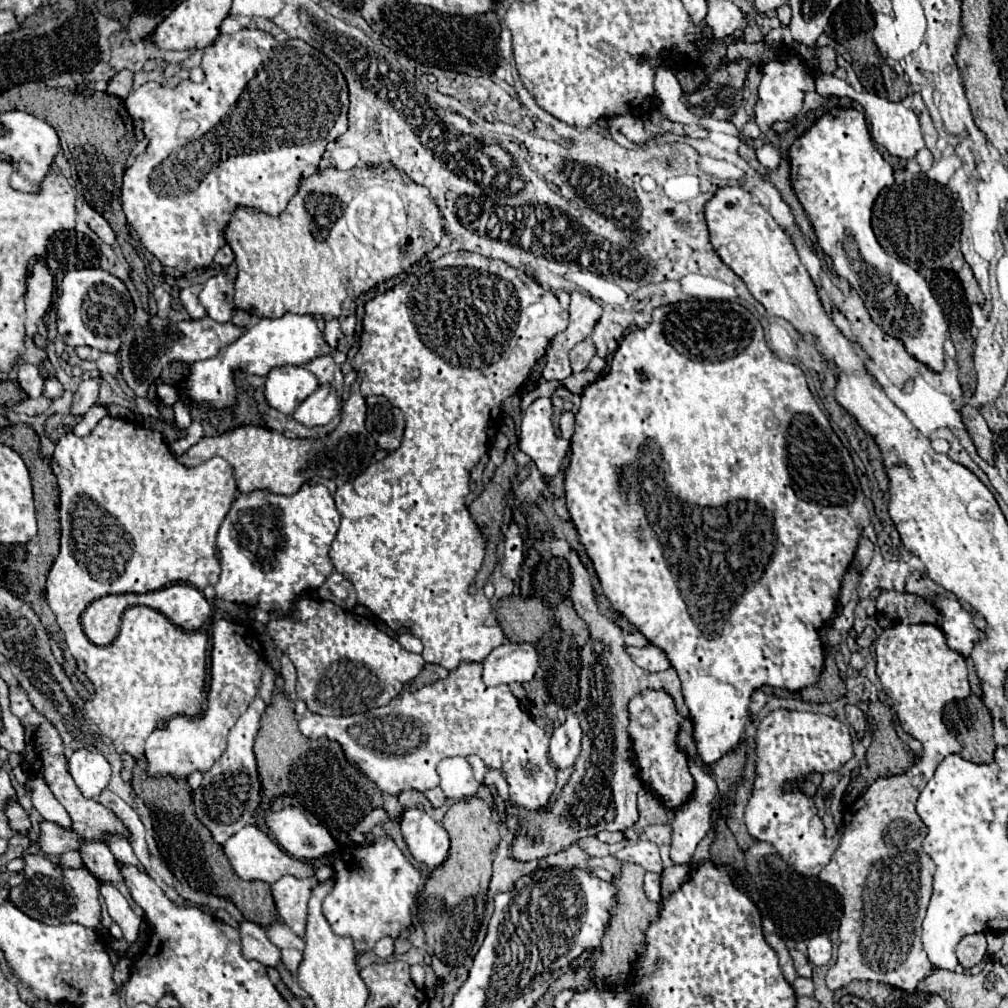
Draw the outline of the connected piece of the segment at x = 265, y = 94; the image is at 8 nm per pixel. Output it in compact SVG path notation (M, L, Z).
M242 29L232 35L220 35L214 45L204 49L202 69L206 73L202 83L184 79L176 87L166 87L166 85L148 81L140 89L130 93L124 101L126 109L130 107L130 115L144 121L144 135L148 137L148 147L142 155L136 157L134 165L126 169L122 197L120 197L122 209L126 213L128 223L136 229L142 245L162 263L162 267L174 267L182 273L190 273L196 267L212 265L216 251L226 243L224 233L226 233L226 225L230 223L234 209L254 207L270 217L278 217L286 209L286 205L294 197L294 193L298 193L300 179L306 177L308 171L318 169L320 159L326 151L326 145L330 141L336 141L348 129L346 113L348 113L350 101L348 101L348 89L346 89L346 79L342 77L342 71L338 69L338 65L334 65L334 61L330 61L324 53L320 53L318 49L314 49L312 45L308 45L302 39L288 39L284 43L280 43L270 33L264 33L258 29Z

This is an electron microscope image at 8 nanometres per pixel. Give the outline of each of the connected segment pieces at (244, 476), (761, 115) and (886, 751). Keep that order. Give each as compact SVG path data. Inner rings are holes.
M350 371L344 377L344 395L342 395L342 421L340 425L334 429L334 433L330 433L328 437L322 439L286 439L282 433L272 431L272 429L264 429L264 427L238 427L230 433L224 435L216 435L216 437L202 437L196 445L192 445L186 453L178 455L178 463L186 465L186 467L194 467L202 461L208 461L210 457L222 457L226 459L232 467L234 467L234 477L236 477L236 485L238 485L238 493L252 493L256 489L268 489L272 493L278 495L294 495L306 481L310 481L312 477L348 477L348 481L352 481L354 477L358 477L360 473L364 473L374 457L376 451L376 441L368 435L368 429L364 425L366 419L366 399L360 393L360 383L362 383L362 375L356 371Z
M784 53L784 59L770 59L762 67L762 81L758 87L758 101L756 101L756 123L762 133L766 133L776 121L792 121L802 113L804 95L814 91L814 75L806 67L806 63L790 53Z
M880 701L869 703L866 713L868 729L872 742L866 751L866 765L874 777L900 775L908 771L915 756L898 739L890 707Z

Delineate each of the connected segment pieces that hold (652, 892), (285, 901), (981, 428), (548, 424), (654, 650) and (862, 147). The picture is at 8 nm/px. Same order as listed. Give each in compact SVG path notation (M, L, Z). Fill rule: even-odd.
M646 873L644 877L644 891L648 895L648 899L660 903L660 875L658 873Z
M320 867L314 871L312 877L298 879L294 875L284 875L276 883L272 883L272 895L280 913L280 919L304 937L306 933L306 913L308 913L308 899L314 885L320 885L332 877L332 867Z
M964 405L962 407L962 421L972 437L972 441L978 447L978 453L982 459L986 459L988 463L994 463L994 449L992 449L992 433L984 421L984 417L980 415L978 409L974 409L972 405Z
M540 397L526 409L520 425L518 447L532 457L542 475L554 477L560 471L560 463L570 451L570 443L554 431L550 397Z
M648 645L644 649L628 647L628 653L636 661L636 665L646 669L646 671L666 671L670 667L670 661L668 661L666 653L658 647L654 647L654 645Z
M834 107L832 111L824 113L790 147L790 177L792 177L792 187L818 235L820 247L834 263L836 275L848 279L852 289L862 297L872 321L884 333L890 333L890 337L898 337L904 343L906 351L916 361L926 365L930 371L942 373L946 363L944 341L950 339L944 311L936 301L932 289L928 287L928 281L910 265L906 265L902 259L888 255L872 231L870 221L872 221L874 201L884 187L890 187L894 183L894 171L890 163L886 163L884 157L876 151L864 115L854 111L852 107Z

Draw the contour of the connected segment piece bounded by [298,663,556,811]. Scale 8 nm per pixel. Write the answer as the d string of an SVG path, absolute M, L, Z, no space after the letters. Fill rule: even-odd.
M464 663L458 669L450 671L450 675L438 683L426 685L418 691L404 691L394 697L388 705L372 709L364 715L348 715L348 717L322 717L316 713L308 713L298 721L298 729L308 739L328 737L330 741L340 743L344 755L364 771L382 791L390 795L398 795L404 789L426 791L438 785L436 765L444 757L466 757L480 755L486 767L498 769L510 787L510 801L516 807L524 807L528 811L544 809L556 789L556 769L550 765L548 757L548 737L542 727L538 727L529 713L520 709L518 699L510 693L506 685L488 687L482 681L480 663Z

